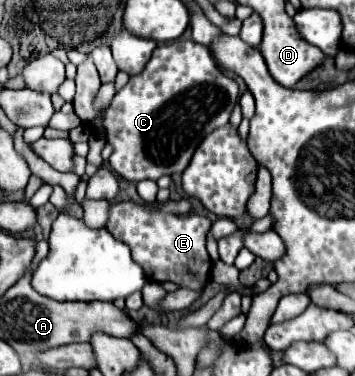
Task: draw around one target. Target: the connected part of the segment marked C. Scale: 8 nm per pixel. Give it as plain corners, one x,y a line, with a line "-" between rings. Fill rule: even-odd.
180,39
158,45
146,69
140,75
130,77
130,81
123,89
116,92
106,115
102,117
106,139
114,147
114,153
108,161
110,167
120,177
134,183
142,179
156,181
162,175
182,173
190,163
190,157
196,151
200,139
204,139
204,135
212,133
216,127
222,127
224,123
230,121
230,111
236,101
238,101
236,81
220,73
208,47

